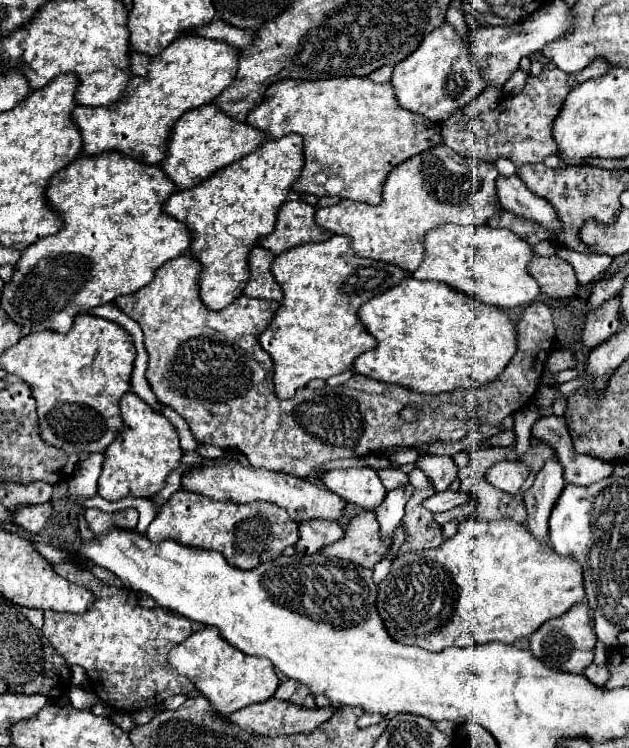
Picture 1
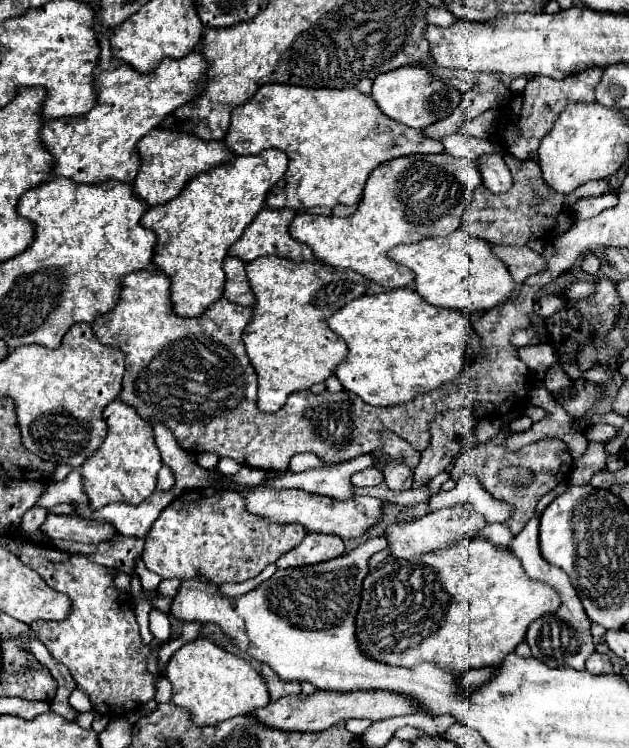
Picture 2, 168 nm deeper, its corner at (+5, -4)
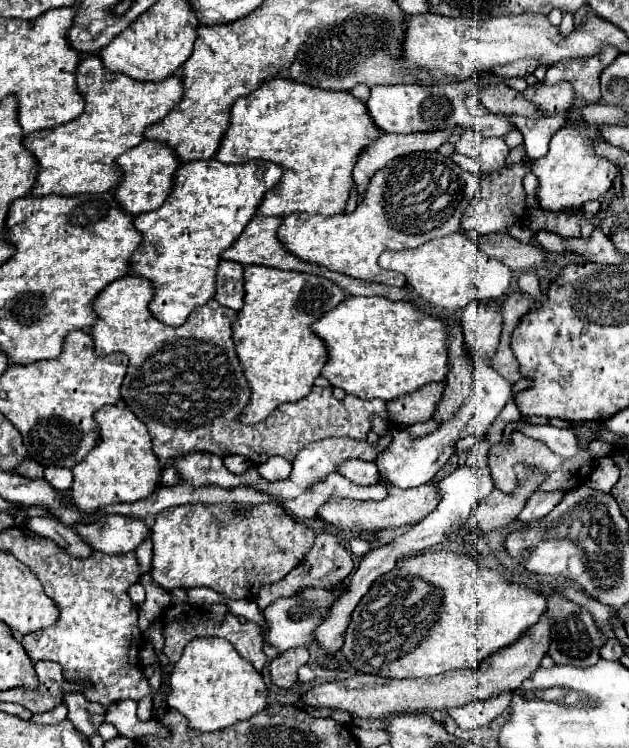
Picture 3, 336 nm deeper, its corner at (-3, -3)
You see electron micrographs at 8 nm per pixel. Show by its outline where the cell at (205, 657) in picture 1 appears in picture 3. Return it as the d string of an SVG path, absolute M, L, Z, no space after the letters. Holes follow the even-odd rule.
M196 638L196 640L192 640L192 642L184 648L182 658L174 664L174 668L172 668L172 672L170 672L170 688L172 688L172 692L168 694L168 706L174 708L174 710L178 710L180 714L184 714L184 716L188 718L188 726L194 728L194 730L200 730L200 732L216 732L216 730L228 728L228 726L232 726L232 724L236 724L236 722L240 722L240 720L246 720L246 718L250 718L250 716L262 712L262 710L268 706L268 686L266 686L262 674L260 674L256 668L252 668L252 664L250 664L248 660L242 660L242 656L238 656L238 652L234 652L232 644L230 644L228 640L222 640L222 638Z

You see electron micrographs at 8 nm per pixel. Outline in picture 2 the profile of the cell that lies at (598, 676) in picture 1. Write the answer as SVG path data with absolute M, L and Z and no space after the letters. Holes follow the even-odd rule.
M594 653L592 657L586 659L586 669L588 669L590 673L612 673L610 657L608 657L608 655Z

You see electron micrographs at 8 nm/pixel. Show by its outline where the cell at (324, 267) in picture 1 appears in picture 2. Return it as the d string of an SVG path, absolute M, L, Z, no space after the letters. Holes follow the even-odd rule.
M258 257L250 261L246 263L246 275L256 297L256 305L252 307L254 315L242 333L242 341L250 365L258 375L258 409L264 413L274 413L286 403L288 395L310 389L314 383L322 383L330 375L334 375L338 361L342 361L342 357L346 355L346 343L328 329L326 317L330 317L330 313L336 313L342 305L364 295L370 281L350 269L334 269L320 261L296 263L282 257Z

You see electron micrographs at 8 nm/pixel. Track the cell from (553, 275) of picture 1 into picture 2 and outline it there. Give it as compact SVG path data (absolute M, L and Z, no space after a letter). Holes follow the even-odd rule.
M494 245L492 253L508 267L508 271L516 283L524 283L530 275L534 275L546 267L544 257L526 245L524 247Z

